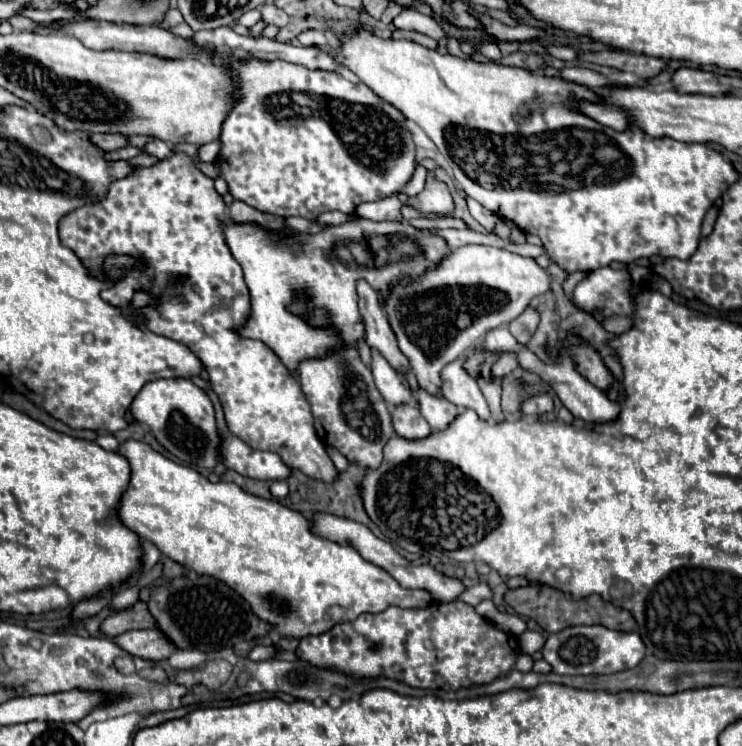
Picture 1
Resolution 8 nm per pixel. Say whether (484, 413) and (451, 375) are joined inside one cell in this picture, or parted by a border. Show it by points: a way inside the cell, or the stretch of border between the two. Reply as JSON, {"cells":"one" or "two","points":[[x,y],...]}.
{"cells":"one","points":[[469,400]]}

